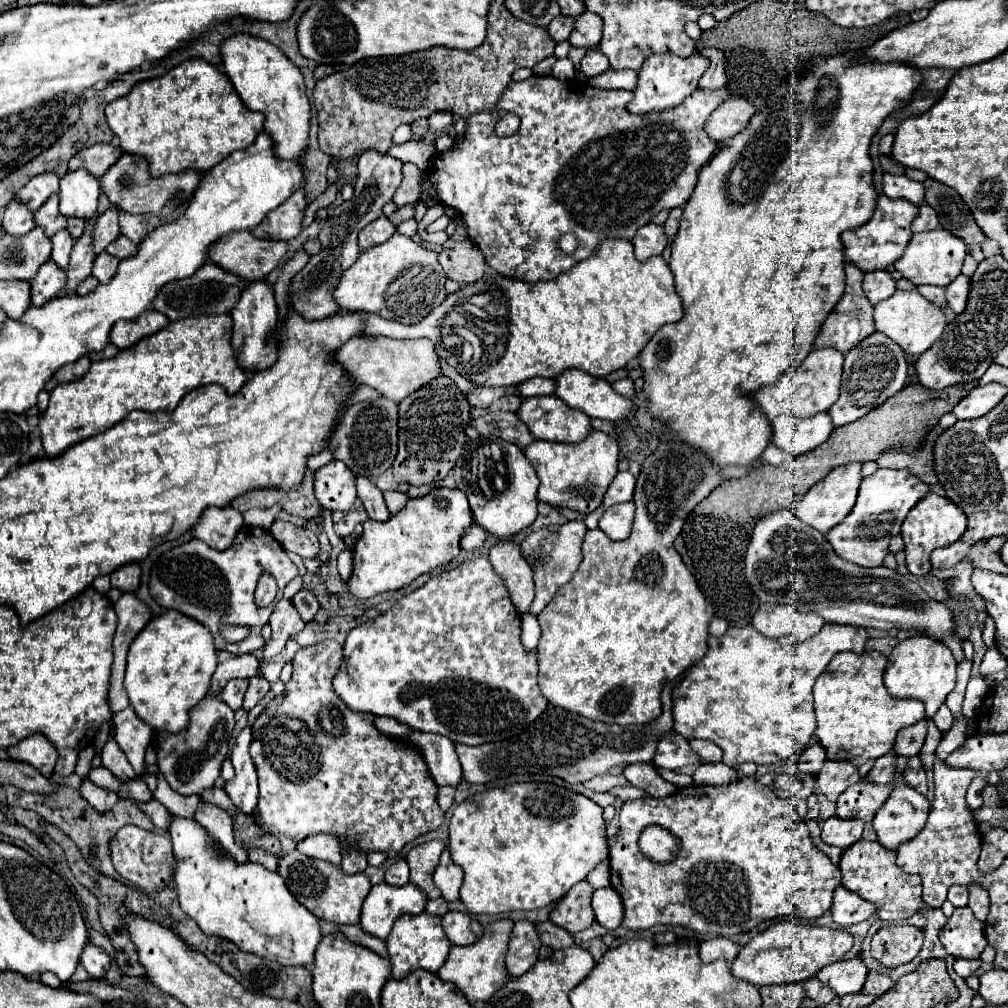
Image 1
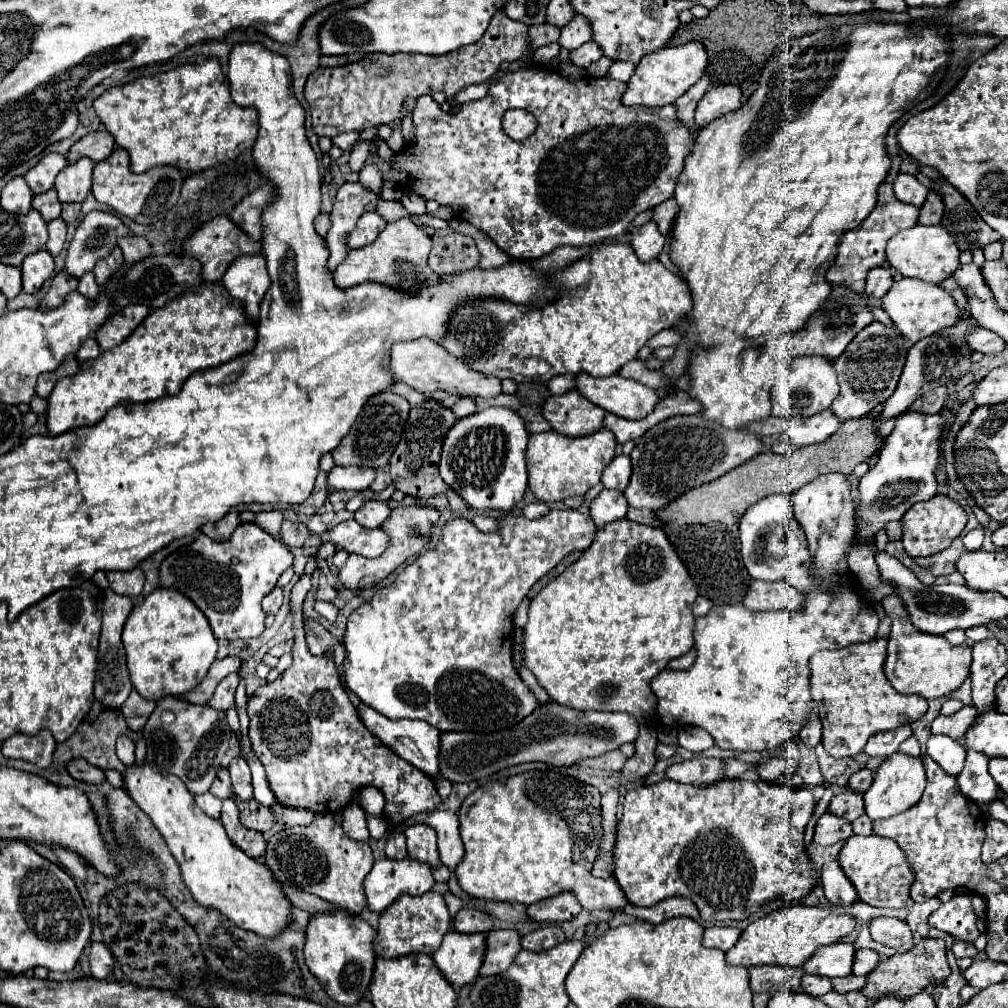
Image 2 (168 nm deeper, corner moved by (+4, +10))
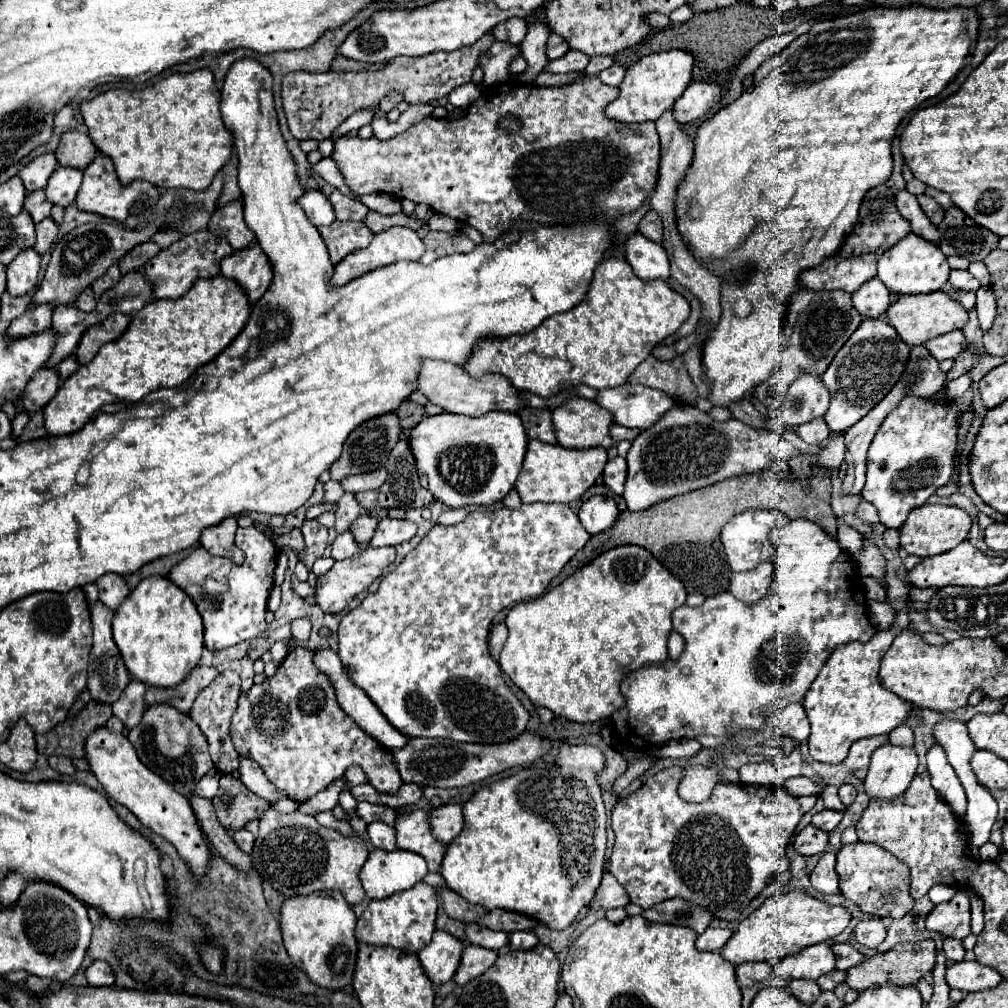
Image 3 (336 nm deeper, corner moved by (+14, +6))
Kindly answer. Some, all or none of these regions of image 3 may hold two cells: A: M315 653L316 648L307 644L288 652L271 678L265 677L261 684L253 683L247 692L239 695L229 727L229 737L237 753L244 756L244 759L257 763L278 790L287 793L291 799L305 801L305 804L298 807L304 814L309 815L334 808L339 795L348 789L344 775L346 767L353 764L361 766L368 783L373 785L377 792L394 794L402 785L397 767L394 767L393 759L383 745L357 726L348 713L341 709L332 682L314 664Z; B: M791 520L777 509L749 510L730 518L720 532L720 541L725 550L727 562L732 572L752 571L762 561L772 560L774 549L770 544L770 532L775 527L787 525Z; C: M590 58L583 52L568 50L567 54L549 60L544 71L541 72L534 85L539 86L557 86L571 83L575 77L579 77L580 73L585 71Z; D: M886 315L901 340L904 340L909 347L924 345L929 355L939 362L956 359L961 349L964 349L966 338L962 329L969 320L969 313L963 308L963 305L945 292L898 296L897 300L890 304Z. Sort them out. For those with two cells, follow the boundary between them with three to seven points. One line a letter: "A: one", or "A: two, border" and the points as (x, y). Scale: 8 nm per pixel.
A: two, border (343, 777), (335, 779), (327, 787), (321, 789), (305, 801)
B: one
C: two, border (544, 71), (561, 74), (567, 72), (579, 73)
D: two, border (961, 331), (951, 330), (937, 335), (928, 339), (924, 345)

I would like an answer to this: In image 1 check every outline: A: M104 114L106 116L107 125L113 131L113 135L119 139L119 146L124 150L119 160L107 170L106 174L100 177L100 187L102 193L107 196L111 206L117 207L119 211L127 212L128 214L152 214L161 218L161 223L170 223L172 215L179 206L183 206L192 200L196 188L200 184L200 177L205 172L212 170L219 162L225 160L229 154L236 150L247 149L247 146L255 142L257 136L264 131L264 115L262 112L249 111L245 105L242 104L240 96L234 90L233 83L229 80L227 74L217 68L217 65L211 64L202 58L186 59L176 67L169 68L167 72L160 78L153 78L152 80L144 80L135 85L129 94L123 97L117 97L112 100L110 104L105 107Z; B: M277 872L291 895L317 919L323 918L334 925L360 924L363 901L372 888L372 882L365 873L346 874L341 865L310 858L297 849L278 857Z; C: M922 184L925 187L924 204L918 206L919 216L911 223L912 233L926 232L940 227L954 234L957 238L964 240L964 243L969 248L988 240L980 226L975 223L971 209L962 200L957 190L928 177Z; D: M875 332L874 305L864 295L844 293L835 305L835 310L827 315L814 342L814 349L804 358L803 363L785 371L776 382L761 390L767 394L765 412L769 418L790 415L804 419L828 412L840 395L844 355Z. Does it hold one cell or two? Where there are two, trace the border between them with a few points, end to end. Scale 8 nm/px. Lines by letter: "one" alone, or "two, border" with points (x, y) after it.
A: two, border (124, 153), (141, 156), (148, 165), (148, 172), (155, 177), (188, 168), (200, 176)
B: one
C: two, border (924, 203), (927, 203), (934, 209), (940, 226)
D: two, border (814, 349), (830, 346), (844, 354)

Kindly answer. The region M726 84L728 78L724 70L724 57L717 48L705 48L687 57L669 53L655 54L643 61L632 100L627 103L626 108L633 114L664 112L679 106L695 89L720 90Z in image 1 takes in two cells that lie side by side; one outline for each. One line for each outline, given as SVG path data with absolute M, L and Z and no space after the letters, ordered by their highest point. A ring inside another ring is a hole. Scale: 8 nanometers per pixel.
M705 48L699 51L710 61L710 65L703 73L698 84L701 90L720 90L728 84L728 78L724 70L724 57L717 48Z
M698 51L687 57L661 53L646 58L638 71L637 85L633 91L632 100L627 103L627 110L633 114L639 114L664 112L679 106L695 92L695 89L698 89L700 78L709 65L708 58Z

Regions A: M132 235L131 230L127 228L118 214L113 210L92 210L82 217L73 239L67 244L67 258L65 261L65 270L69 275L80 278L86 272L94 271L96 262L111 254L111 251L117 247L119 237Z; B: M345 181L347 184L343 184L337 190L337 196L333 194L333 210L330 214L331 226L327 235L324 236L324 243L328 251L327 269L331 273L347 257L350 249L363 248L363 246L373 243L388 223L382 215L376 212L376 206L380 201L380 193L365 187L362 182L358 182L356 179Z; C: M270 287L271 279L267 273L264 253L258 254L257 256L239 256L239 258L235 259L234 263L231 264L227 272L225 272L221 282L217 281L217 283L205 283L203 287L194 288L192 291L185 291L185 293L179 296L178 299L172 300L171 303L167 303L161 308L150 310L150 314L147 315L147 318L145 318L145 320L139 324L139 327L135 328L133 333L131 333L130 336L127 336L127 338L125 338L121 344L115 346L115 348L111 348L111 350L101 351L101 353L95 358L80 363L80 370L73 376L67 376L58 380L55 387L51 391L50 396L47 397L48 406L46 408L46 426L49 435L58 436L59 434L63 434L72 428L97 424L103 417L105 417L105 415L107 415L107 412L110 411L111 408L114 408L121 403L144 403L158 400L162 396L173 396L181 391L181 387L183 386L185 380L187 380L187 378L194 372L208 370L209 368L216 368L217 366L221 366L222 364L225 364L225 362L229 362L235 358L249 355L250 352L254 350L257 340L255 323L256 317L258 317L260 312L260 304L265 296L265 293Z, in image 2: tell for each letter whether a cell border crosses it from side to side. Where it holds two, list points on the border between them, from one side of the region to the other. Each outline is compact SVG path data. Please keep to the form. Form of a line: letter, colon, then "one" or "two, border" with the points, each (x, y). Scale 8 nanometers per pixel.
A: one
B: two, border (375, 211), (364, 213), (355, 222), (346, 239), (347, 245), (350, 248)
C: two, border (222, 282), (226, 291), (240, 304), (242, 314), (254, 324)

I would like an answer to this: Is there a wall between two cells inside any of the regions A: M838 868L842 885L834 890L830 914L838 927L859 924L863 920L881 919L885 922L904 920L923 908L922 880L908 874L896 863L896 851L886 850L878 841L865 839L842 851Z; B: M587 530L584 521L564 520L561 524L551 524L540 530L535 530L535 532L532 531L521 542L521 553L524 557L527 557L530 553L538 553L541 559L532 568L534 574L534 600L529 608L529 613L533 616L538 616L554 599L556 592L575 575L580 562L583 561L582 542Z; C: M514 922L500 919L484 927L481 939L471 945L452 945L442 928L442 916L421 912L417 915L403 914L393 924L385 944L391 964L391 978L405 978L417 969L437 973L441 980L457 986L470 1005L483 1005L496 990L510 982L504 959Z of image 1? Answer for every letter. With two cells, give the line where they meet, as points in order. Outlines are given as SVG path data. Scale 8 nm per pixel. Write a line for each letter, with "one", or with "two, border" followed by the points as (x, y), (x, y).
A: two, border (842, 884), (847, 889), (867, 899), (876, 908), (876, 918)
B: one
C: two, border (451, 944), (446, 960), (437, 972)

